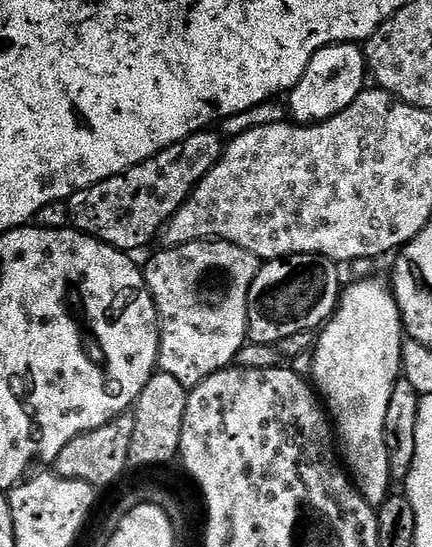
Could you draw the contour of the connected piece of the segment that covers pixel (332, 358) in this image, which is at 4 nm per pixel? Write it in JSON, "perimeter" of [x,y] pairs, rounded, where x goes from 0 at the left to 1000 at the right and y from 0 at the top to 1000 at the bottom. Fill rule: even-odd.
{"perimeter":[[[854,508],[808,517],[808,527],[787,541],[787,558],[780,563],[775,558],[773,569],[738,601],[727,622],[727,642],[718,651],[722,656],[718,695],[773,777],[775,803],[780,806],[787,803],[782,826],[792,835],[794,854],[810,865],[810,876],[824,887],[826,899],[843,909],[843,916],[863,925],[887,921],[903,905],[898,885],[903,887],[907,878],[907,861],[898,857],[898,824],[889,814],[889,771],[907,706],[928,686],[931,634],[931,620],[926,622],[931,587],[917,543],[907,539],[907,528],[891,514],[887,519],[870,510]]]}

